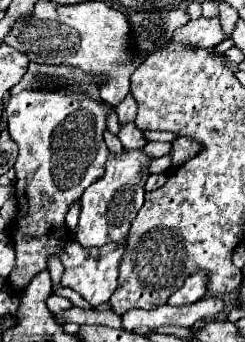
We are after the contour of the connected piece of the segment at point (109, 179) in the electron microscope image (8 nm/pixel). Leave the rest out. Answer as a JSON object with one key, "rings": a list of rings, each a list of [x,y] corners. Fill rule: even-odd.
{"rings":[[[124,149],[120,155],[110,153],[104,175],[94,181],[80,197],[82,213],[78,227],[72,233],[80,245],[100,247],[104,243],[124,243],[130,225],[144,203],[144,185],[150,175],[150,161],[152,157],[148,157],[142,149]]]}

